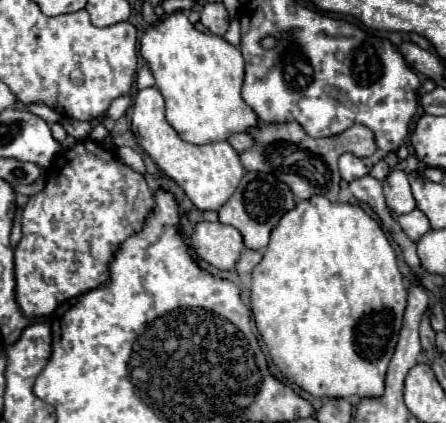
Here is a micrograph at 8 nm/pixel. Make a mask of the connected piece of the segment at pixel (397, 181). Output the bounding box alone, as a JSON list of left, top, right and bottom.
[384,169,416,215]

